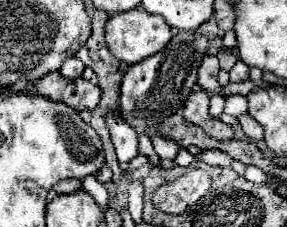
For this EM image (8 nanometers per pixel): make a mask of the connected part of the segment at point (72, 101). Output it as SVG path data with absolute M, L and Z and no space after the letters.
M57 70L47 72L47 76L43 76L39 82L27 84L25 90L19 90L19 92L63 102L77 112L81 112L85 108L93 110L99 104L99 96L101 96L101 90L97 88L95 82L87 82L83 78L67 80Z

